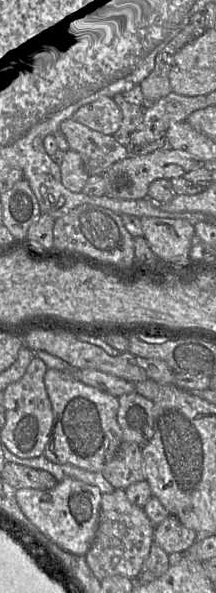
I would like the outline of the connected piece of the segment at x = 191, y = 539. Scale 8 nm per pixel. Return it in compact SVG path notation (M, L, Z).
M172 516L154 528L153 543L160 546L172 559L183 554L196 540L197 533Z

